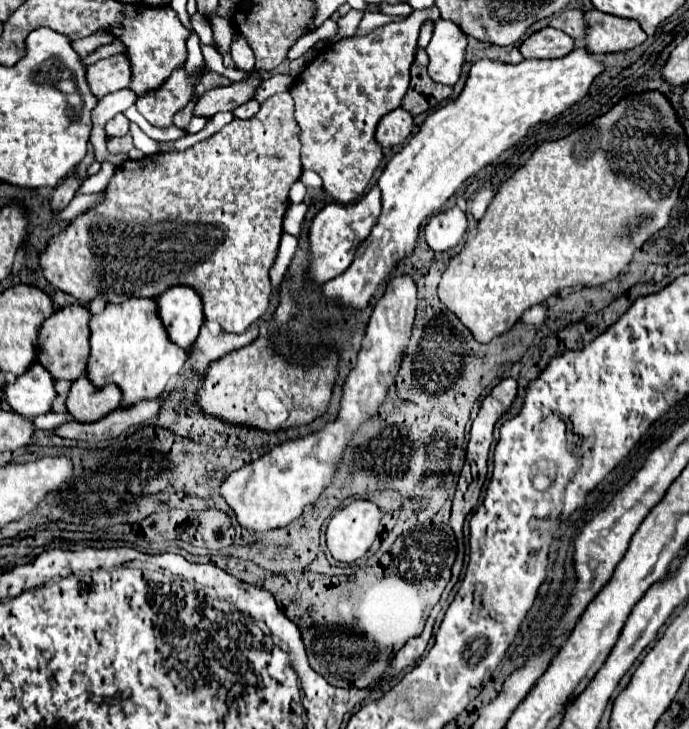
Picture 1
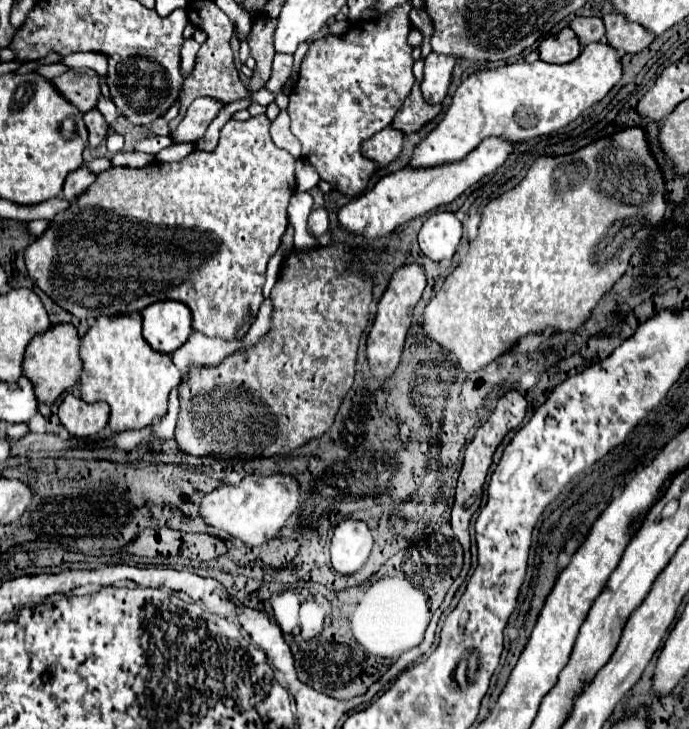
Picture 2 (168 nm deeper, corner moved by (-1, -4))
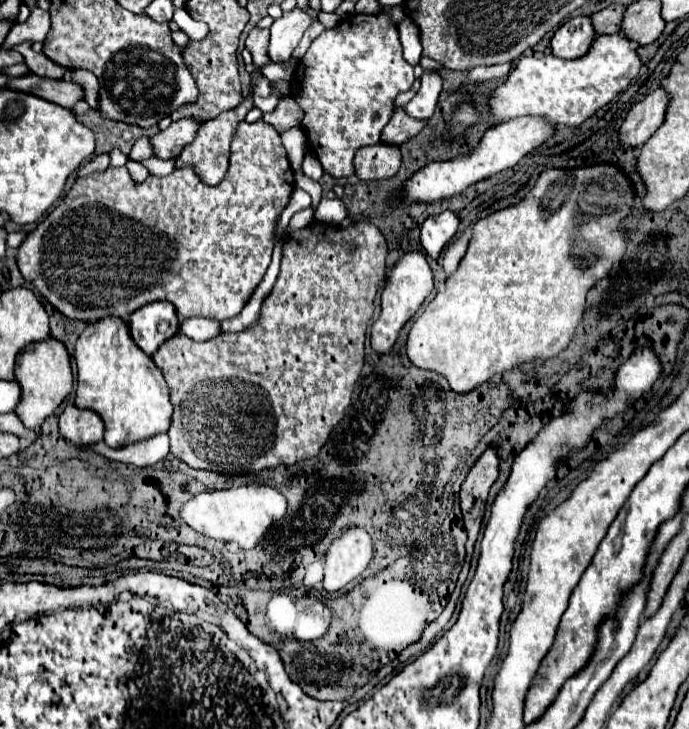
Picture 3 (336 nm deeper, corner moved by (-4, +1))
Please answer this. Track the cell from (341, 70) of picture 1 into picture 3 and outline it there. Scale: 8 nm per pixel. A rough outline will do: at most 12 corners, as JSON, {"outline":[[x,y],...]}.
{"outline":[[351,15],[311,43],[291,95],[337,179],[409,91],[397,23]]}

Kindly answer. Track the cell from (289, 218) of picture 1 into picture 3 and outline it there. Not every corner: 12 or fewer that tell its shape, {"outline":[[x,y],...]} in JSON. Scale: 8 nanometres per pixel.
{"outline":[[321,199],[317,221],[339,225],[347,209],[339,199]]}

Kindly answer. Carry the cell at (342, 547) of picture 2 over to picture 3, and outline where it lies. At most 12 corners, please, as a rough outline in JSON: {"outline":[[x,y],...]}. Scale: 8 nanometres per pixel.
{"outline":[[347,529],[327,549],[327,591],[359,577],[373,557],[365,529]]}

